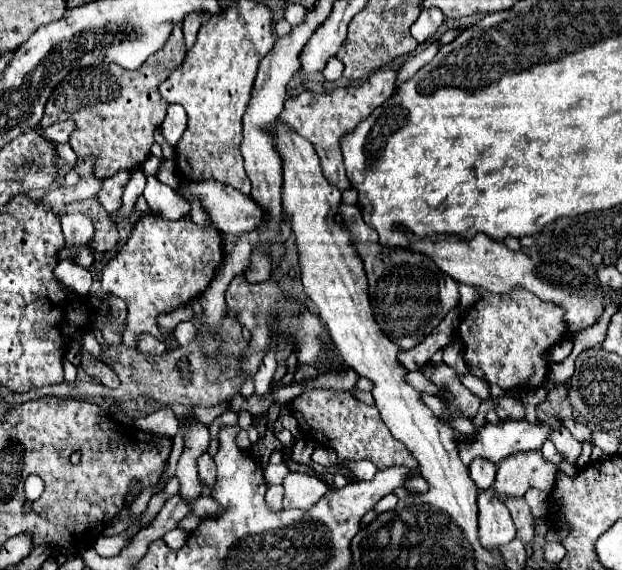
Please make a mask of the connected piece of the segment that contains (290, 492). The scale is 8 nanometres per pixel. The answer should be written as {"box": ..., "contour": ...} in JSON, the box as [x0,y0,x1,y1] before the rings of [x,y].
{"box":[283,471,327,509],"contour":[[[291,471],[283,479],[283,487],[285,487],[283,509],[313,507],[327,491],[327,483],[323,479],[309,473],[297,473],[297,471]]]}

